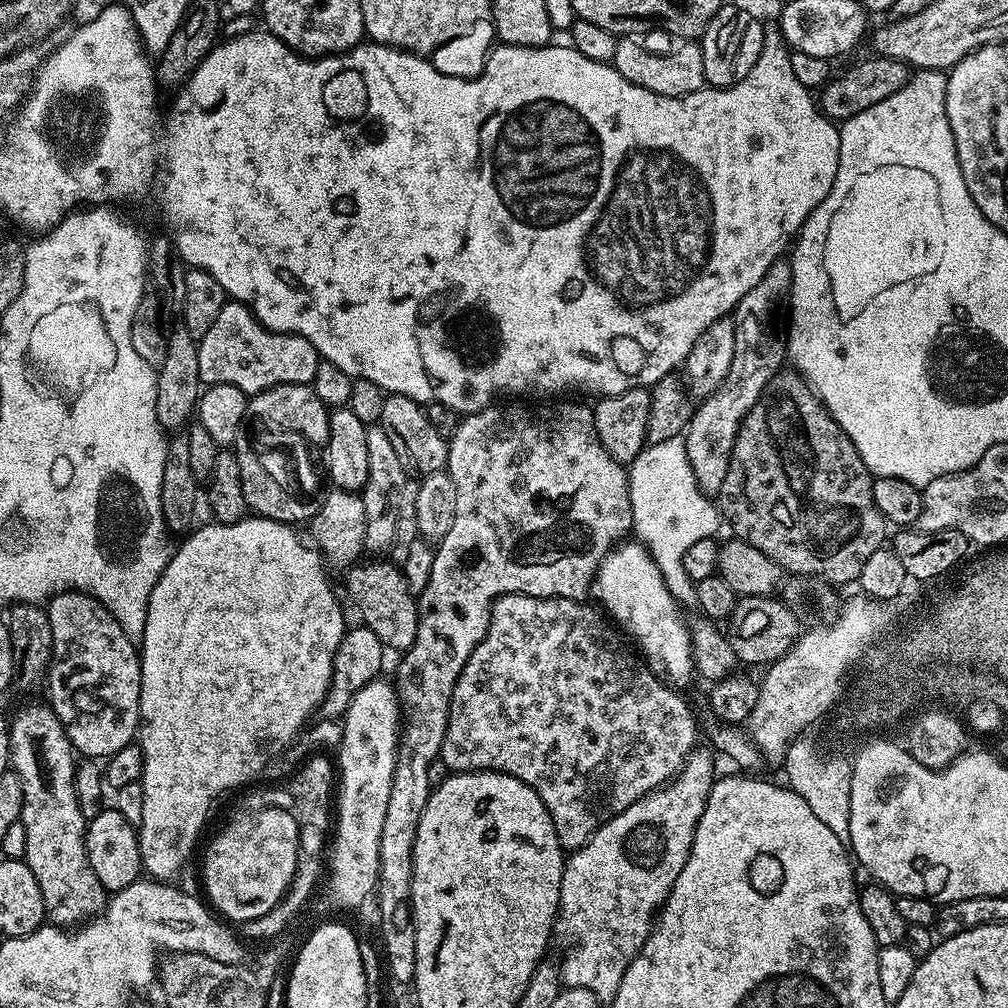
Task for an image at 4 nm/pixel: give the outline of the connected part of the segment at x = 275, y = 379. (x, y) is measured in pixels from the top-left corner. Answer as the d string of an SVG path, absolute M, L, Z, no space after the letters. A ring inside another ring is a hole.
M226 302L218 318L198 341L198 370L205 385L229 384L246 394L264 392L279 384L311 384L322 357L304 336L271 332L245 304Z

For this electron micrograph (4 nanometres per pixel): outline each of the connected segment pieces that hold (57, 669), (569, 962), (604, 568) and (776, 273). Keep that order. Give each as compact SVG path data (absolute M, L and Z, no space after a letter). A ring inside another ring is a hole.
M59 592L58 595L47 601L46 609L50 618L50 627L53 631L52 659L46 671L49 696L47 699L50 701L50 707L55 710L56 717L65 726L70 726L72 747L81 757L90 755L108 755L112 757L116 752L126 747L127 744L133 743L138 736L140 727L140 654L137 645L134 643L133 637L125 634L122 626L110 614L110 610L106 610L102 606L102 602L98 602L93 596L88 596L85 592Z
M703 747L688 753L679 772L667 784L654 789L607 820L581 848L575 849L565 859L560 883L559 915L563 919L565 916L569 926L576 931L576 945L569 950L568 958L562 963L562 980L567 987L590 990L601 1002L611 1002L614 994L618 994L622 974L626 974L630 962L634 962L647 942L658 909L668 899L674 882L678 882L678 874L682 874L682 866L686 866L690 858L696 827L718 776L716 764L712 761L713 753Z
M624 542L613 548L600 563L594 577L594 596L596 592L600 599L599 607L617 625L620 623L619 627L625 633L628 631L636 639L635 647L641 648L639 651L648 667L657 676L666 677L669 685L681 686L680 684L686 683L694 674L692 640L685 619L680 618L681 607L670 594L658 566L652 561L643 544L628 543Z
M777 258L762 274L762 282L738 301L734 309L734 358L720 385L695 405L688 427L682 435L694 482L709 498L719 497L726 470L730 470L730 454L744 415L756 405L758 398L777 372L786 364L788 342L786 328L780 324L780 307L785 307L792 290L792 266L787 259Z

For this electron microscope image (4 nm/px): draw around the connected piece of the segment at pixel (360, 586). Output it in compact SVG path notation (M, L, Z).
M391 562L384 564L357 563L347 569L348 596L356 603L360 611L363 627L374 630L378 638L384 643L385 649L403 654L410 646L414 646L414 638L418 634L418 600L404 577L404 573L397 565Z

